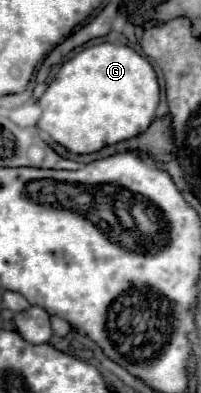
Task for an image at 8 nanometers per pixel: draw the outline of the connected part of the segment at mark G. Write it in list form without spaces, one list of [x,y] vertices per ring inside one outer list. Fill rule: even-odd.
[[[103,42],[81,50],[59,68],[55,80],[47,86],[45,94],[39,100],[43,114],[37,122],[37,128],[73,154],[91,154],[105,146],[135,138],[145,132],[155,118],[157,104],[159,84],[153,66],[129,46]]]

